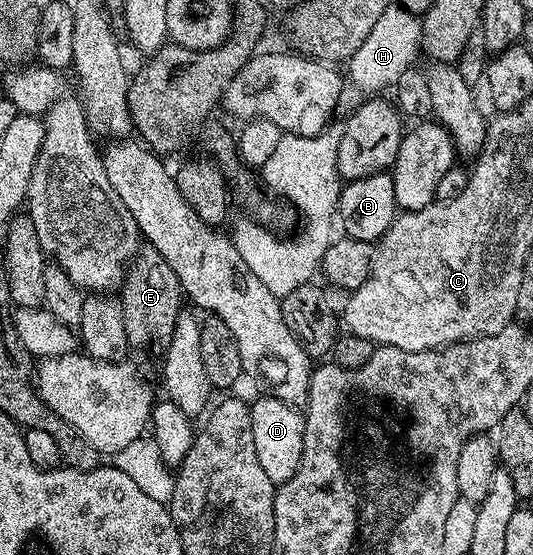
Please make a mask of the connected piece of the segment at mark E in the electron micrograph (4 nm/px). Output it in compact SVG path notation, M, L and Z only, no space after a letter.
M153 248L139 253L136 261L129 267L120 290L122 315L124 316L124 332L127 347L146 350L157 342L169 343L174 325L179 314L183 313L184 295L182 285L178 282L176 272L162 261Z

